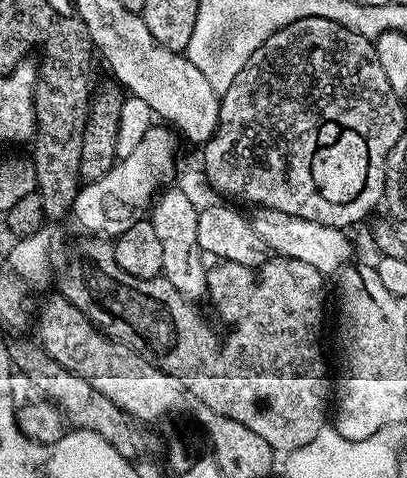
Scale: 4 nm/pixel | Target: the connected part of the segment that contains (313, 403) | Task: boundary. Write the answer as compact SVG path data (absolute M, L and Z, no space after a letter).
M84 238L80 245L72 252L72 257L68 260L68 265L64 268L64 288L62 295L65 296L74 306L78 306L78 310L82 310L92 319L93 324L100 329L101 332L111 336L113 340L122 342L126 346L130 346L136 352L141 352L145 358L154 366L158 366L166 374L174 374L174 378L178 378L182 382L182 386L186 386L186 390L196 400L202 401L206 406L210 406L210 410L214 410L218 414L222 414L226 418L234 418L234 422L242 422L242 426L254 430L254 434L259 434L261 438L266 438L266 442L270 442L273 453L287 454L298 450L302 446L306 446L306 442L314 442L314 438L318 438L320 432L325 431L326 425L322 423L322 418L330 418L330 416L322 416L322 410L330 410L330 400L328 400L328 364L324 361L324 344L320 341L320 335L324 332L324 280L325 273L314 270L314 266L306 266L306 262L298 262L297 260L289 260L287 258L272 258L267 264L260 265L258 271L241 264L229 264L227 262L217 263L216 269L212 268L210 272L210 297L212 296L212 304L216 307L216 312L229 324L232 329L228 332L228 337L221 339L219 335L215 336L214 342L210 342L208 338L192 338L192 334L196 332L196 328L204 327L204 330L214 330L213 325L202 315L201 309L196 308L197 305L183 296L171 285L169 280L165 280L163 275L158 275L152 280L139 280L130 274L126 274L122 270L122 266L118 266L118 262L114 258L114 247L107 239L104 238Z

